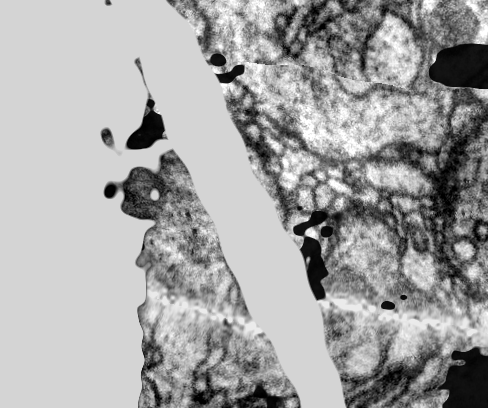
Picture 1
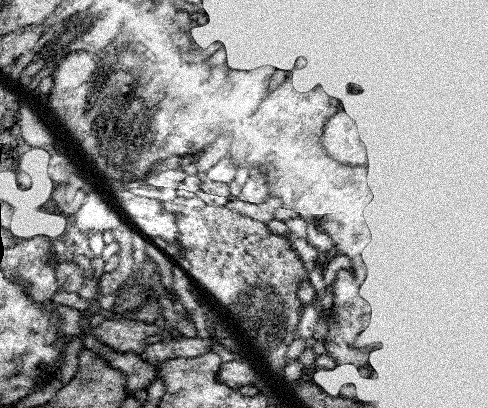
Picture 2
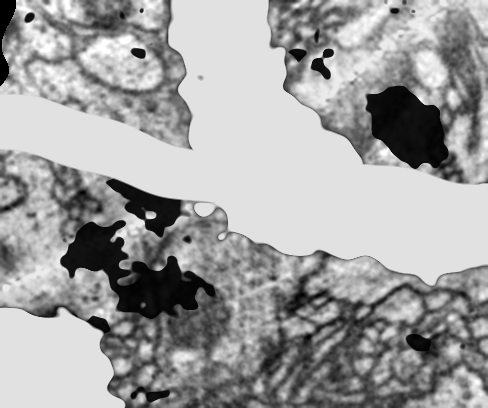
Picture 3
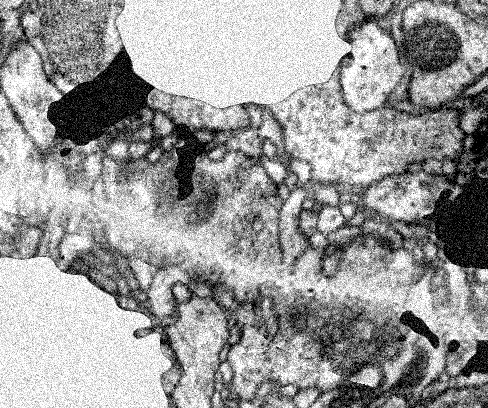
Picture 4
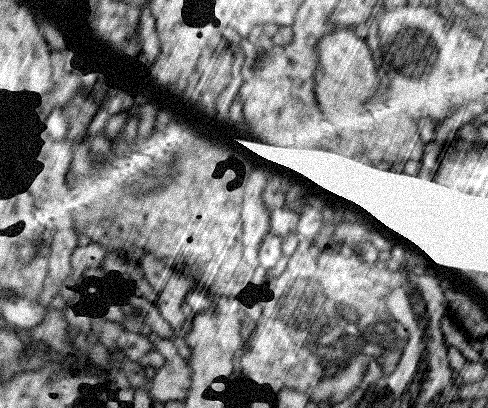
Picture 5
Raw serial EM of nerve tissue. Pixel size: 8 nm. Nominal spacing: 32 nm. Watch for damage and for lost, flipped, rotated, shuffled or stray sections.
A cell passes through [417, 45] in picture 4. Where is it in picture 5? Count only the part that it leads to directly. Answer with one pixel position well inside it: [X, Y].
[425, 57]

